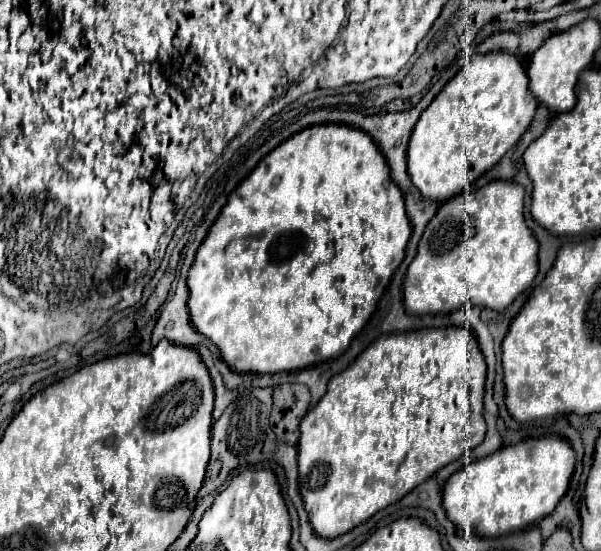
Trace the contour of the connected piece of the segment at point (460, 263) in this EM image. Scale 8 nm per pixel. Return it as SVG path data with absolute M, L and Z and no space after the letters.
M493 180L475 194L459 194L441 204L423 232L419 252L403 282L407 312L447 314L463 304L505 310L527 290L537 276L539 242L525 224L523 196L523 186Z

